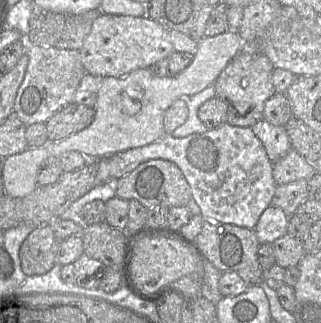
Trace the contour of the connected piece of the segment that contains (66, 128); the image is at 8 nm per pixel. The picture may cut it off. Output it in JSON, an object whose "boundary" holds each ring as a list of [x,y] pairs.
{"boundary":[[[69,103],[46,122],[49,141],[60,141],[82,131],[93,122],[95,114],[94,107]]]}

